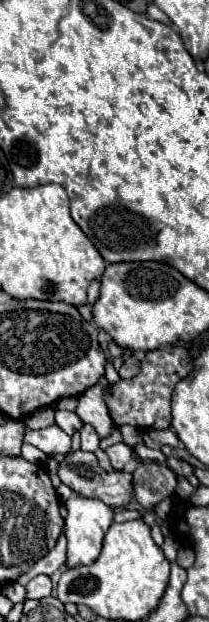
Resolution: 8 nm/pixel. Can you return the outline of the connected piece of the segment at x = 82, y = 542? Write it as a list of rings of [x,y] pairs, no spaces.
[[[74,495],[66,501],[66,509],[66,567],[92,565],[102,551],[102,541],[112,525],[114,511],[102,501]]]

